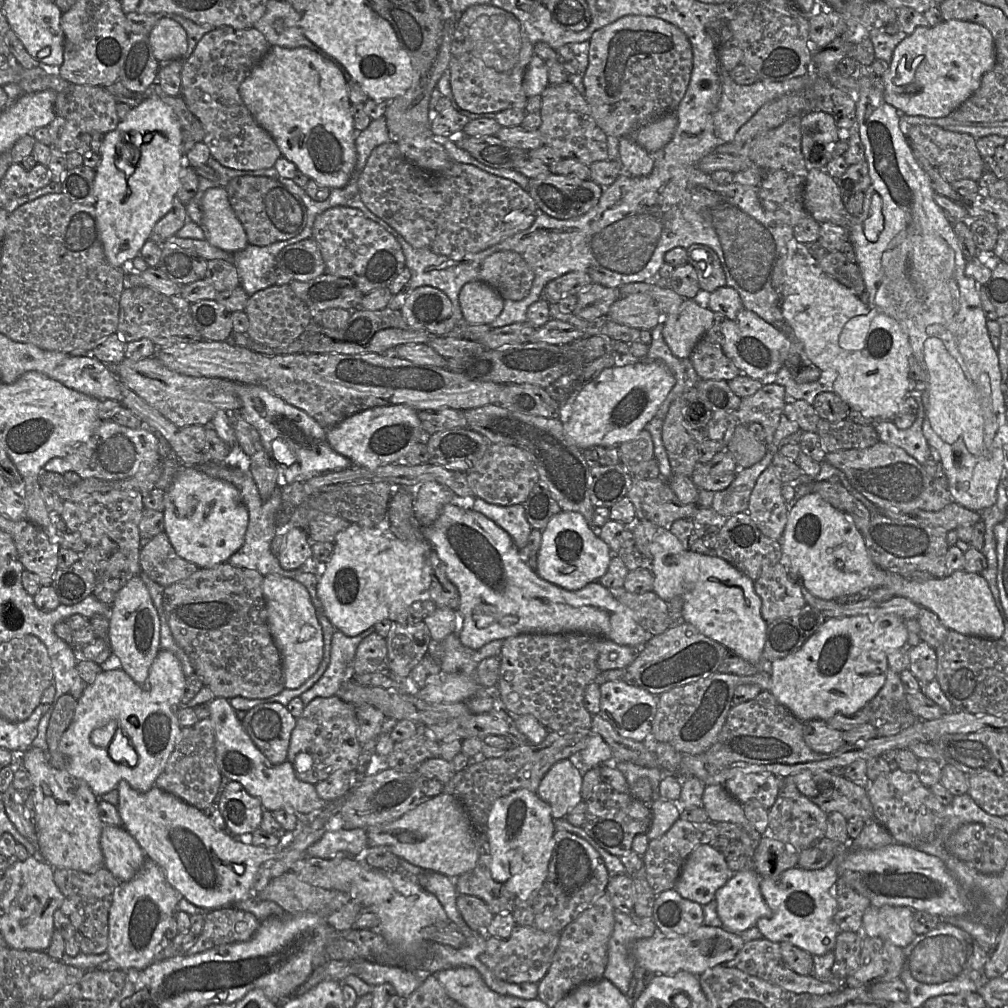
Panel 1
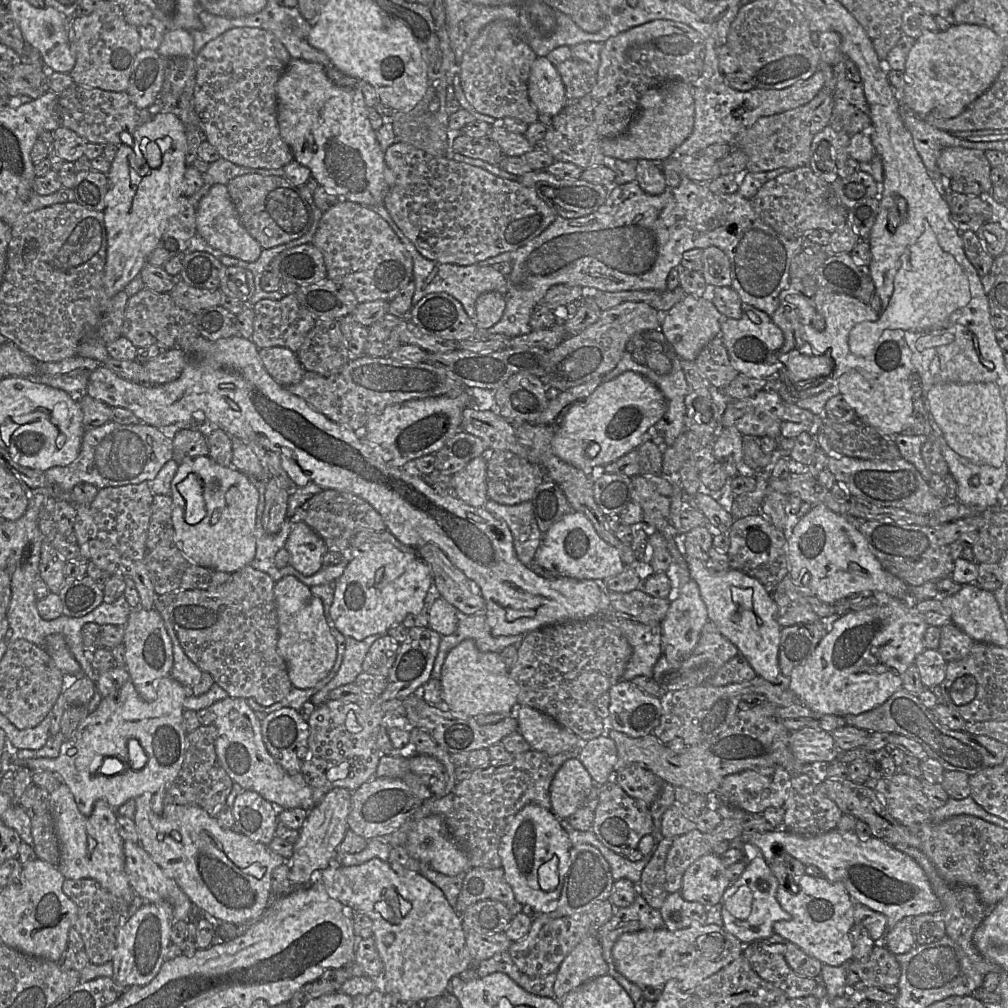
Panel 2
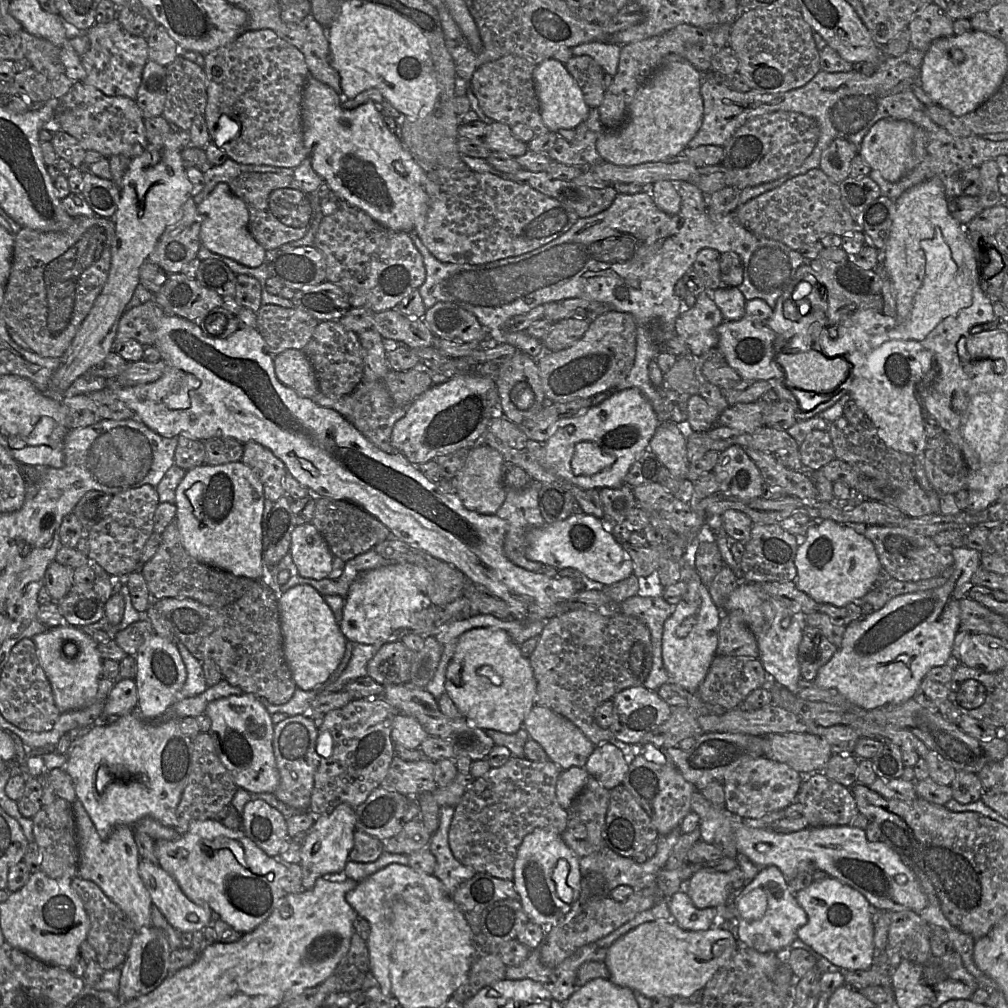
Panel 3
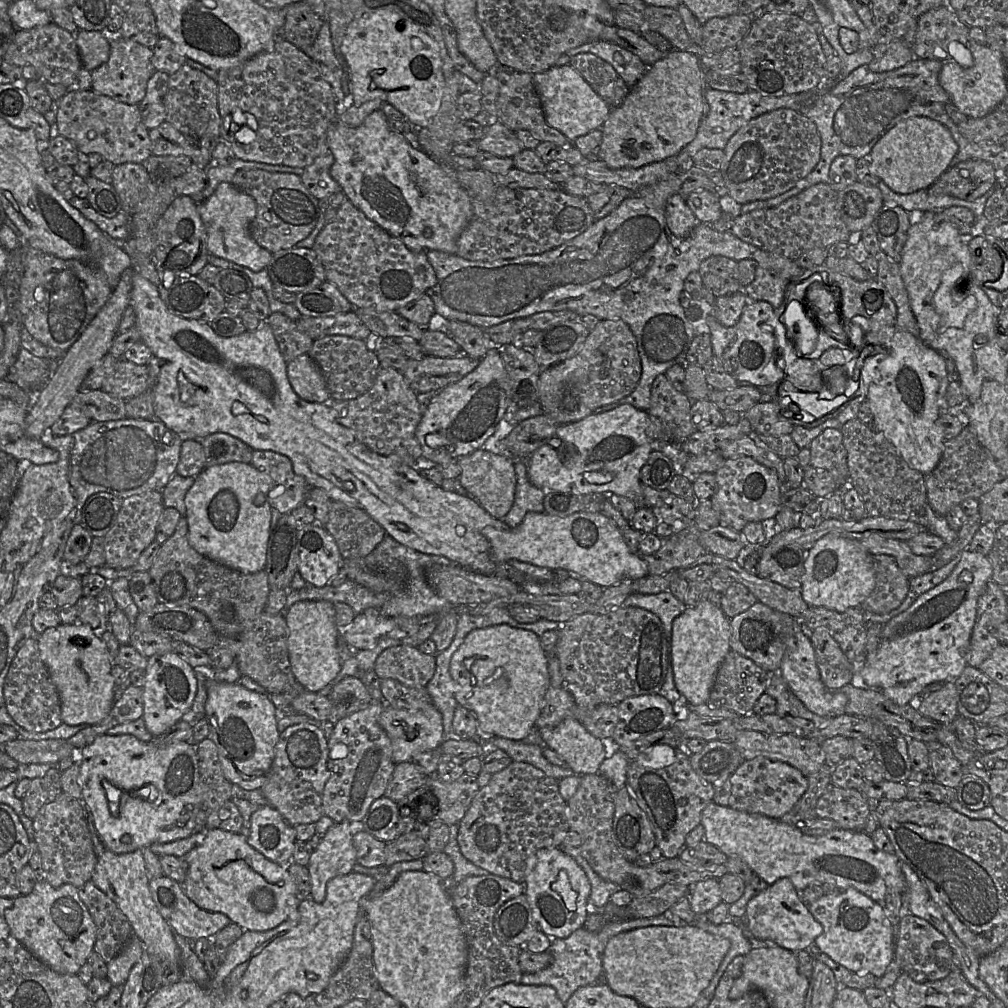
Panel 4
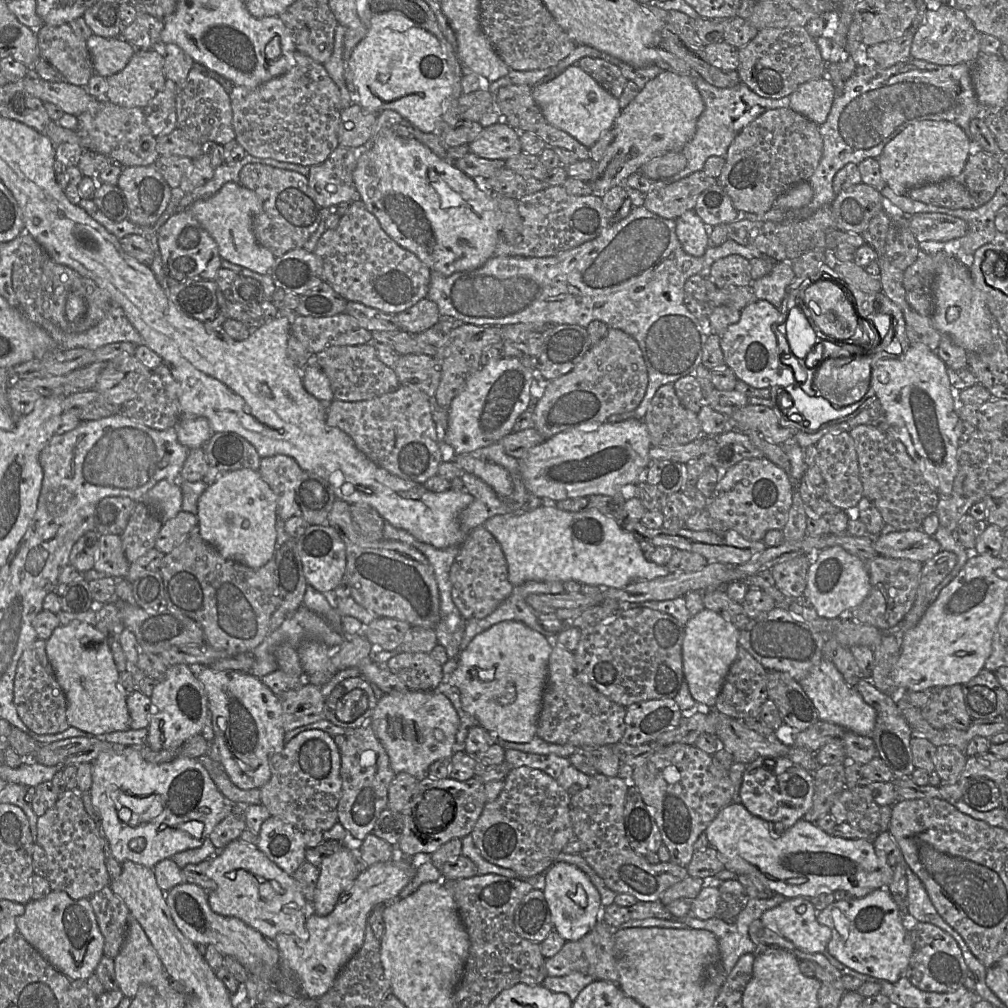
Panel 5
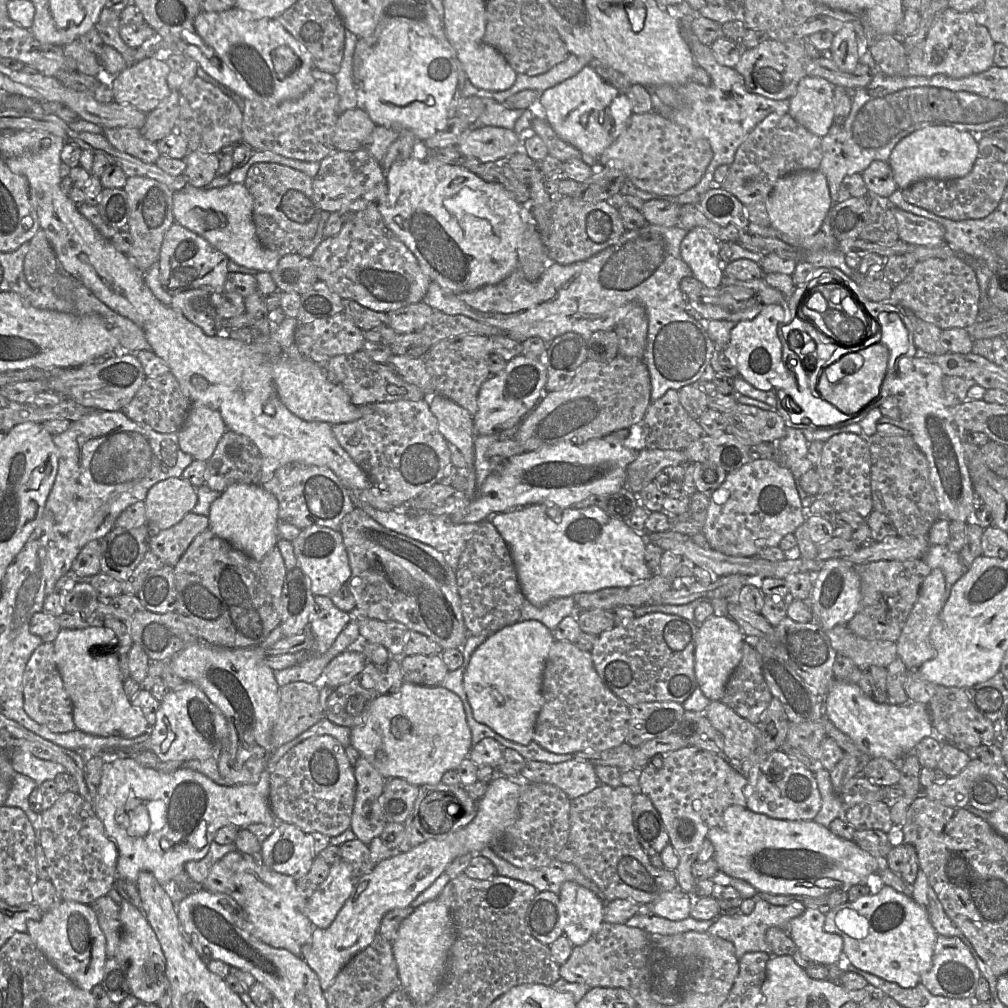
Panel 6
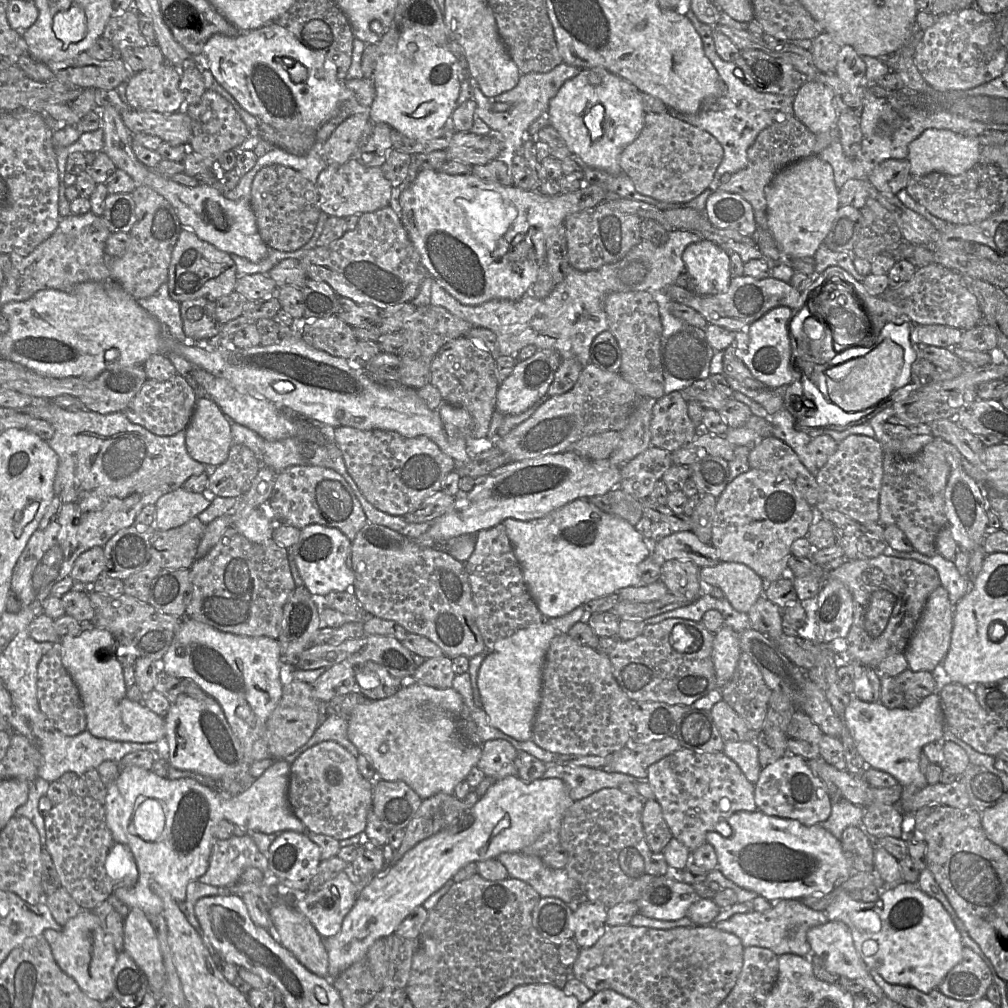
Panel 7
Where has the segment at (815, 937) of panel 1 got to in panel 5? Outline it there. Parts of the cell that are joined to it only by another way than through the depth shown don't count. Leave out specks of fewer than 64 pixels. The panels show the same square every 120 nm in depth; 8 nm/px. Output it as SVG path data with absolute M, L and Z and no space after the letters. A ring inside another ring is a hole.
M878 889L861 898L835 901L817 913L819 924L831 929L831 939L827 952L850 969L890 983L897 982L904 976L912 955L912 937L903 925L903 914L894 902L889 891Z

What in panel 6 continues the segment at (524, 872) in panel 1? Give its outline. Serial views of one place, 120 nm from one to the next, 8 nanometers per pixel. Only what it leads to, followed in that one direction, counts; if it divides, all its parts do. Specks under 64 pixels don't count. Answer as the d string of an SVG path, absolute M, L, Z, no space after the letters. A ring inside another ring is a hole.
M572 881L561 885L558 896L563 934L573 946L585 944L601 928L605 902Z

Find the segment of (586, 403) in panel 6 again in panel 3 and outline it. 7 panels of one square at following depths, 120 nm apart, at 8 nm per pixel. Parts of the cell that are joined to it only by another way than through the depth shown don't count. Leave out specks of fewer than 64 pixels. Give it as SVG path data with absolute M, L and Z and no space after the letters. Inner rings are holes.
M609 311L594 320L586 333L572 346L556 352L544 352L538 359L539 374L545 396L554 403L593 397L622 382L630 373L636 354L636 323L630 313Z

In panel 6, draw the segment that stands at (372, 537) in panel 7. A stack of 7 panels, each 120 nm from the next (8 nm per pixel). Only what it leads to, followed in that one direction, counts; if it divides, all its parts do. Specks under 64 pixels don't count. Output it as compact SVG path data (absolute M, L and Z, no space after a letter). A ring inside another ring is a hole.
M355 508L342 519L338 531L342 535L351 570L347 587L354 597L356 608L364 616L404 624L409 630L425 635L444 650L462 648L468 636L461 610L456 573L440 552L381 526L360 508Z

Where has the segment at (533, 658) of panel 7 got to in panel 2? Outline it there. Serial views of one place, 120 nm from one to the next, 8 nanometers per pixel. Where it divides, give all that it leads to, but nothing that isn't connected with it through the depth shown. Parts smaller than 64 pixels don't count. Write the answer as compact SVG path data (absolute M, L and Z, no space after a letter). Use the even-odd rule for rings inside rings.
M464 640L450 651L444 662L440 678L443 702L449 710L463 713L471 718L488 714L513 713L518 706L519 686L509 671L499 653L481 652L472 640Z

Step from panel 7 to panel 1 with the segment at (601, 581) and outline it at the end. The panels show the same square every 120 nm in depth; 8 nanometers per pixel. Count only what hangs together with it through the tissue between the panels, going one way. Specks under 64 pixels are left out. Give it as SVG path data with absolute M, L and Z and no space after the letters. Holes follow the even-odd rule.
M561 511L542 531L537 557L537 575L568 591L577 591L599 579L607 572L612 556L609 546L598 536L598 531L578 512Z

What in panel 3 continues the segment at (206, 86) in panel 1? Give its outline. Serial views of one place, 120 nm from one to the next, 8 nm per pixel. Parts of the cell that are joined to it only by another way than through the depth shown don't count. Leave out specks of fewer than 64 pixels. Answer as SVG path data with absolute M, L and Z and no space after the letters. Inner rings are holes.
M271 29L245 30L229 44L204 55L207 104L204 119L211 142L237 163L295 168L309 157L303 141L302 97L310 76L302 52Z

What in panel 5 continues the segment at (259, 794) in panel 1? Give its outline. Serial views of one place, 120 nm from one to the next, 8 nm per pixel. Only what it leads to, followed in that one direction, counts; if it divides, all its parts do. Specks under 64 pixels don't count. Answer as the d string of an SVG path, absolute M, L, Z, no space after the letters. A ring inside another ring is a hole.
M209 666L193 670L207 696L221 766L238 788L260 789L270 779L272 758L284 747L283 713L278 696L249 672L217 671Z

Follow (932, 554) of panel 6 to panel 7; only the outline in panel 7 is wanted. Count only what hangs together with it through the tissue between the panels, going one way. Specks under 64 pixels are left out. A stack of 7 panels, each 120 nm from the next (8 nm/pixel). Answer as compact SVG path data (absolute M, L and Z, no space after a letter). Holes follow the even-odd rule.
M890 550L890 555L914 559L934 567L938 572L941 585L948 592L949 601L953 607L970 589L969 582L959 573L955 563L944 558L938 552L932 556L928 556L916 550L912 552Z

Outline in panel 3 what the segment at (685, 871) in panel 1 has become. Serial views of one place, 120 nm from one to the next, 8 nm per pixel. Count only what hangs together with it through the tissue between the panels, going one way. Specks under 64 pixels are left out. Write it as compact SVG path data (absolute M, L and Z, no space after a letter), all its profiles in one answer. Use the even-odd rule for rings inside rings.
M702 868L688 882L688 896L698 908L725 905L730 894L731 884L727 872Z

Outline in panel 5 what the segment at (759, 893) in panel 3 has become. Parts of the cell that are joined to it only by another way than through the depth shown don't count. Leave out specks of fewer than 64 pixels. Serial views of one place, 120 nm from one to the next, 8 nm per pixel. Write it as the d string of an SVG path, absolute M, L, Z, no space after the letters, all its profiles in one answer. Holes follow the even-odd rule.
M796 897L786 899L764 912L760 921L797 948L809 953L823 954L827 951L832 933L828 926L818 923L817 913L810 899Z

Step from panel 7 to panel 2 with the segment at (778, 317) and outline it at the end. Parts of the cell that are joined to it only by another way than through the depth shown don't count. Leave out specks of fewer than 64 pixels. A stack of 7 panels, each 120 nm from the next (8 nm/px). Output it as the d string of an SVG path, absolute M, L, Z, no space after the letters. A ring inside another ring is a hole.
M742 302L742 317L723 318L720 329L720 336L731 363L740 374L766 380L780 375L779 354L784 344L784 334L768 314Z

